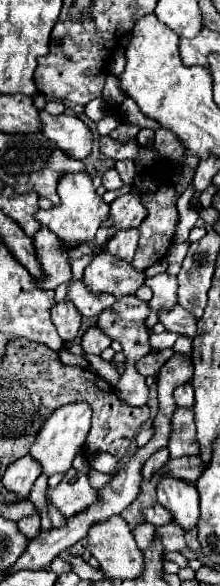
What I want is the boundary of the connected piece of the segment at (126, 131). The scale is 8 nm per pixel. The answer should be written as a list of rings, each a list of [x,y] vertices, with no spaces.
[[[119,121],[119,127],[117,127],[115,131],[111,131],[111,133],[109,133],[109,137],[111,137],[111,139],[115,139],[115,141],[131,141],[131,139],[135,139],[135,137],[137,137],[139,129],[141,129],[141,127],[127,125],[127,123]]]

